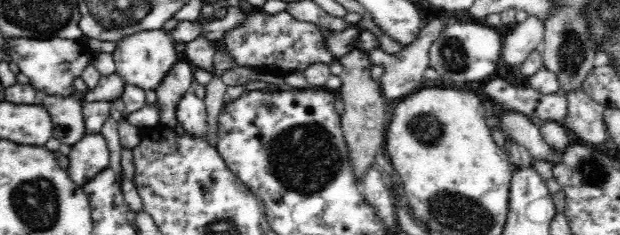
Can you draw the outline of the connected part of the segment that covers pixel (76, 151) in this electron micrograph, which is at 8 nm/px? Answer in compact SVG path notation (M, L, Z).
M101 133L87 135L72 146L69 158L69 177L82 187L100 171L109 168L110 152Z

